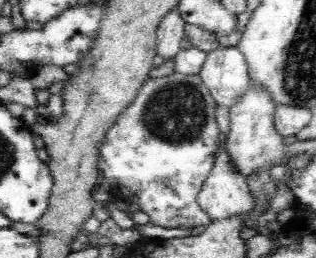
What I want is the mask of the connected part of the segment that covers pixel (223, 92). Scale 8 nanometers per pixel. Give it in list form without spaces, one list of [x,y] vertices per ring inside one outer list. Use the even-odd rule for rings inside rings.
[[[219,47],[207,52],[198,77],[215,101],[228,108],[251,82],[245,56],[238,47]]]

